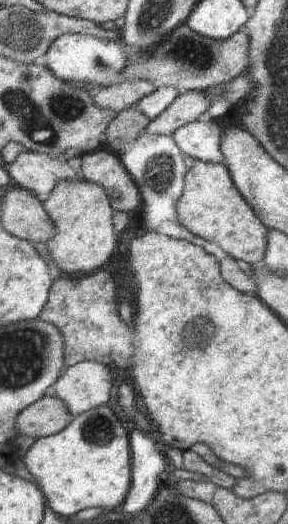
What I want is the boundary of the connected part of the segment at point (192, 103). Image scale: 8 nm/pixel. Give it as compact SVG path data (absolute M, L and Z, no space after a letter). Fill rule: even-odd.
M207 90L189 91L180 94L169 105L169 108L160 112L157 118L150 120L146 124L144 132L172 135L180 126L199 119L201 114L209 109L210 104Z

